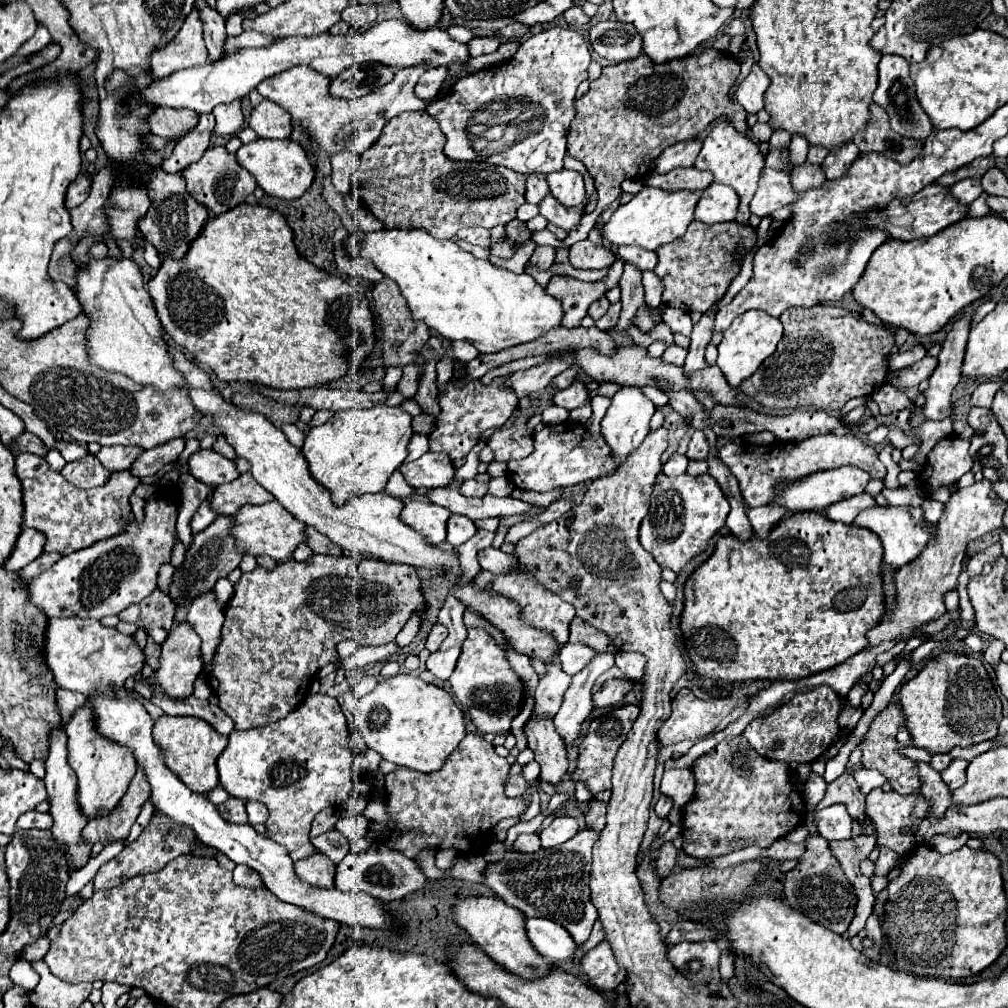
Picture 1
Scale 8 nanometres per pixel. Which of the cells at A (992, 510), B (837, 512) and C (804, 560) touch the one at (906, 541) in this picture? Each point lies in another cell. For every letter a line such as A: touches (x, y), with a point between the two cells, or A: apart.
A: touches (918, 555)
B: touches (862, 511)
C: touches (874, 534)

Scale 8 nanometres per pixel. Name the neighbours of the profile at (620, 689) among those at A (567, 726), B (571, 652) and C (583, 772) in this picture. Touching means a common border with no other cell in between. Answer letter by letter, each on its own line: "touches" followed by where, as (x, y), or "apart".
A: touches (591, 700)
B: apart
C: touches (613, 707)

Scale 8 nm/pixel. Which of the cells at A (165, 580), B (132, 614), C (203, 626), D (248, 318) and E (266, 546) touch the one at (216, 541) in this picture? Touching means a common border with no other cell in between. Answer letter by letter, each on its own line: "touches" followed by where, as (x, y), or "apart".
A: touches (171, 582)
B: touches (171, 599)
C: touches (201, 595)
D: apart
E: touches (233, 537)

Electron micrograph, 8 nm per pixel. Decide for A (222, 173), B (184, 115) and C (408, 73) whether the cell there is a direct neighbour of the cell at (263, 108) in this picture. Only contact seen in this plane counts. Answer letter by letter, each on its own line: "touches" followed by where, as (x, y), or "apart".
A: apart
B: apart
C: touches (281, 107)

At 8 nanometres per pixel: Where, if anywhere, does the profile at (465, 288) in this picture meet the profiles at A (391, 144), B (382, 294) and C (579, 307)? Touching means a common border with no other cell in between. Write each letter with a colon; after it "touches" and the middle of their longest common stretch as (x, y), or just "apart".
A: touches (419, 228)
B: touches (406, 303)
C: touches (560, 302)

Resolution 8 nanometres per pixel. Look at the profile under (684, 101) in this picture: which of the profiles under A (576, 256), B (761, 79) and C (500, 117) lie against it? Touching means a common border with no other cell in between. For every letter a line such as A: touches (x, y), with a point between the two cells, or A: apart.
A: touches (578, 241)
B: touches (742, 107)
C: touches (569, 126)

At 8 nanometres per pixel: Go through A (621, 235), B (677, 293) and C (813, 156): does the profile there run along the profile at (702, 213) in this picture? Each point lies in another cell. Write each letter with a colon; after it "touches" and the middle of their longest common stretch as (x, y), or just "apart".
A: touches (695, 206)
B: touches (714, 223)
C: apart

